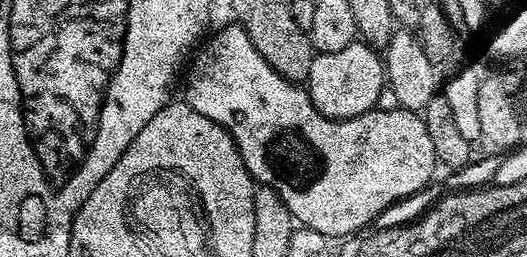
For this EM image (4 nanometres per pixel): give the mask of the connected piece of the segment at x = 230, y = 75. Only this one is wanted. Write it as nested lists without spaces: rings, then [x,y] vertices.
[[[231,21],[227,27],[222,27],[210,40],[207,38],[201,44],[202,52],[198,56],[193,56],[194,64],[185,72],[186,75],[186,96],[185,102],[196,113],[200,113],[204,117],[208,117],[212,121],[216,121],[227,133],[234,138],[234,143],[238,147],[240,157],[244,161],[244,165],[248,169],[250,178],[255,184],[273,187],[277,191],[278,196],[284,201],[284,205],[288,205],[291,215],[301,226],[316,229],[316,233],[324,233],[327,237],[335,237],[334,235],[342,235],[341,237],[350,237],[361,227],[366,227],[369,223],[373,224],[377,220],[378,215],[386,207],[391,207],[399,201],[409,200],[411,195],[422,190],[427,186],[433,177],[434,150],[432,149],[432,140],[428,138],[428,129],[424,125],[421,114],[399,109],[396,111],[380,111],[373,110],[363,115],[357,115],[351,119],[328,119],[316,109],[316,105],[310,100],[310,92],[305,86],[297,83],[290,83],[284,77],[280,77],[280,73],[276,73],[272,69],[272,65],[268,65],[268,61],[264,61],[264,57],[260,57],[260,53],[256,53],[256,45],[252,45],[252,41],[248,37],[248,33],[243,29],[242,24],[237,21]]]

